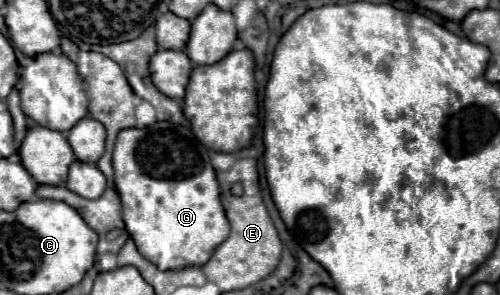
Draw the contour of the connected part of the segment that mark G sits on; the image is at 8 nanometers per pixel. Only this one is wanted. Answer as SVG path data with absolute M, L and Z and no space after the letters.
M167 121L155 123L145 129L123 129L117 135L113 151L115 187L123 203L123 221L135 241L139 253L155 263L161 271L205 265L215 247L227 239L229 221L221 205L219 183L209 159L209 151L193 137L193 133L181 125Z

